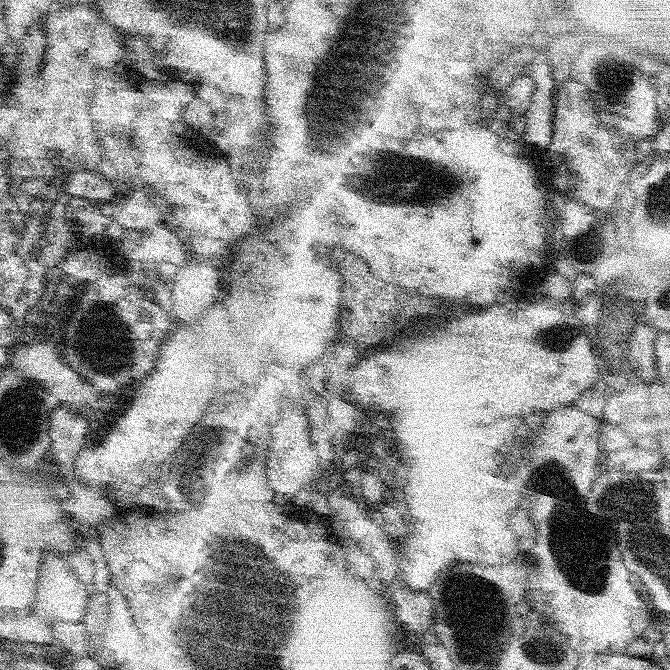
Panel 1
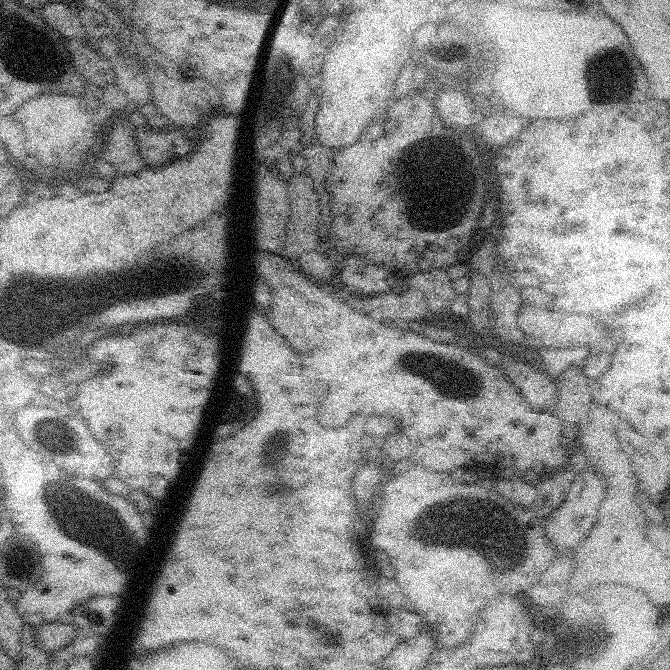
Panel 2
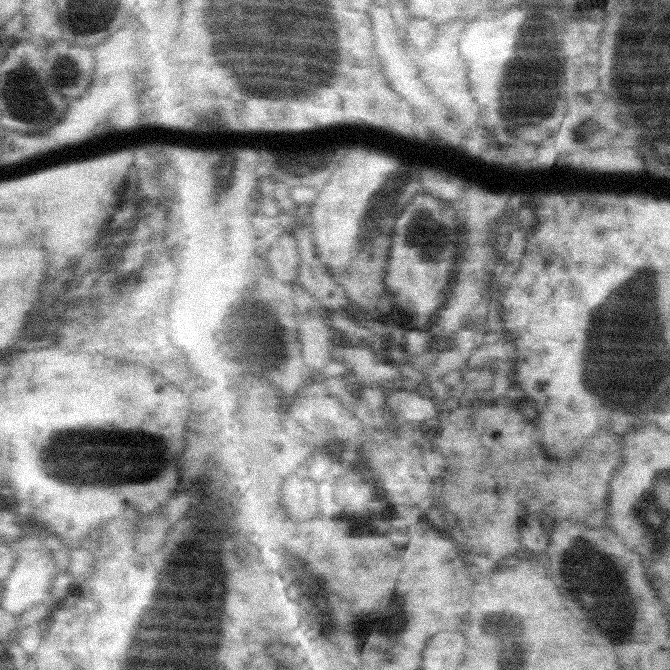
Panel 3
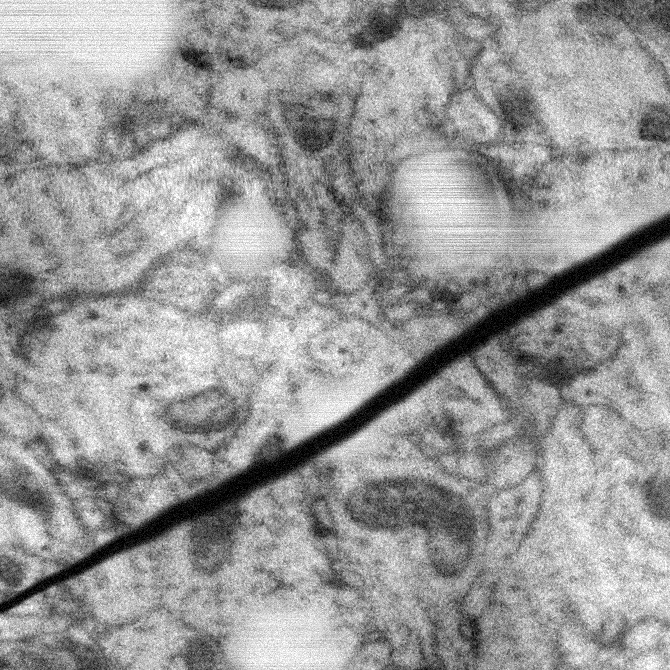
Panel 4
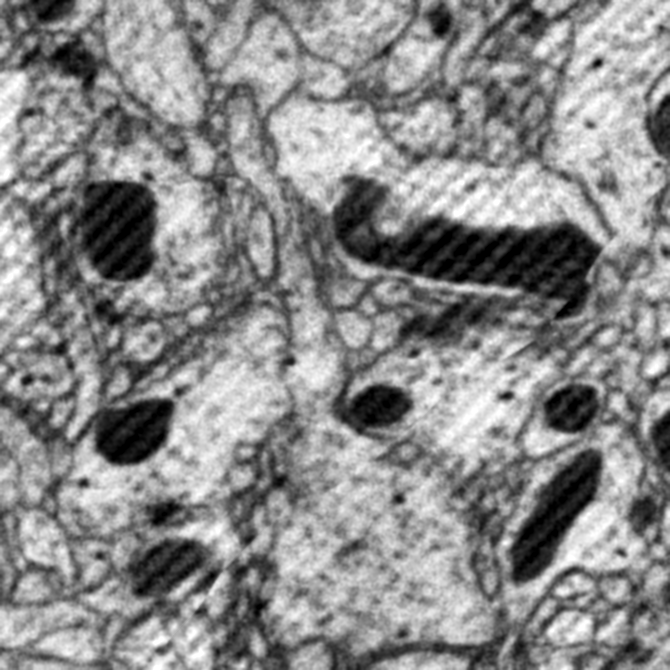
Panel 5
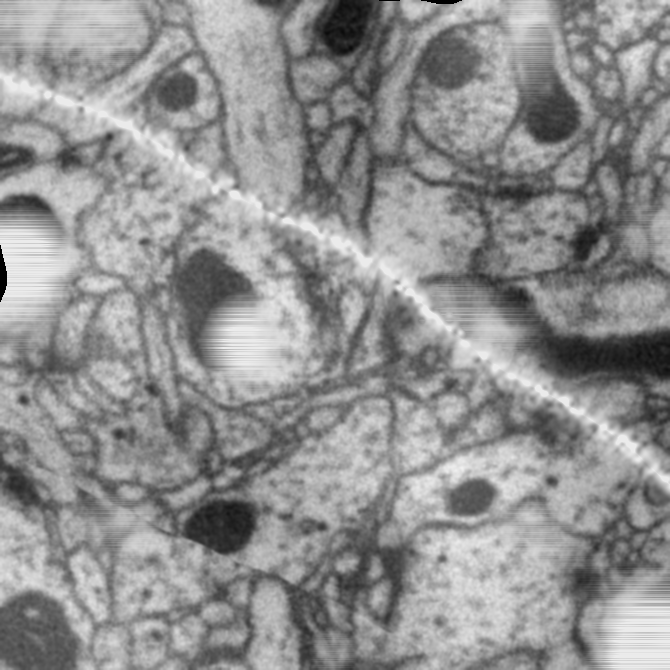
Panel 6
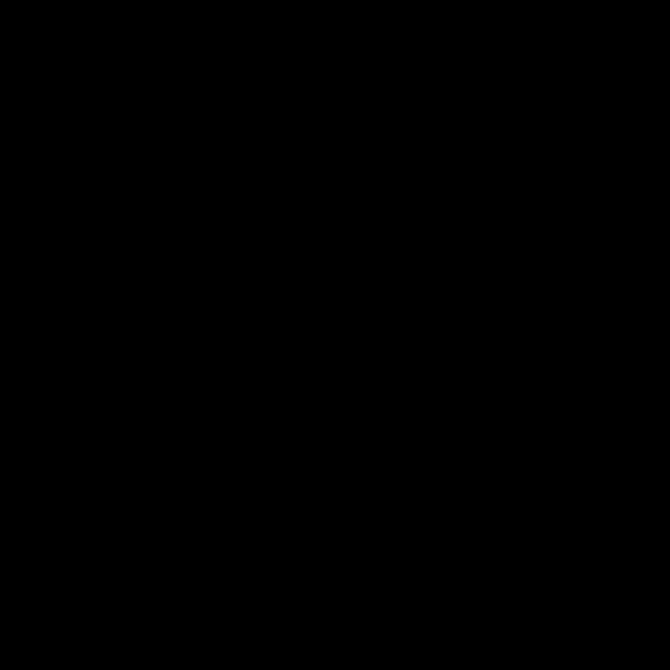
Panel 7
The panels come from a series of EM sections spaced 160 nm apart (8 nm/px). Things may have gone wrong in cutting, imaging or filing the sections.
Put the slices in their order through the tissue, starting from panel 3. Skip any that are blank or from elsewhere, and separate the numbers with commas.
3, 1, 4, 2, 5, 6

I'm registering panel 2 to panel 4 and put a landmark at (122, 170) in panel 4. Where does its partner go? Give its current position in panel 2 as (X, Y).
(132, 201)

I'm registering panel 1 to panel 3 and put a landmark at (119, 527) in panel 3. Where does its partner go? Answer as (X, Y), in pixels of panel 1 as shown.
(428, 111)

